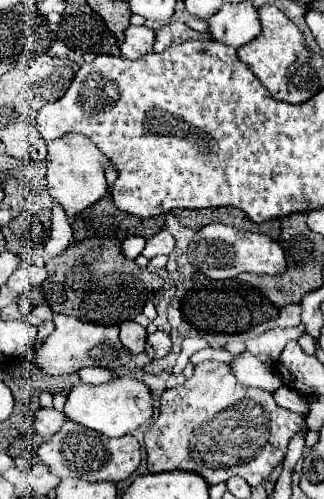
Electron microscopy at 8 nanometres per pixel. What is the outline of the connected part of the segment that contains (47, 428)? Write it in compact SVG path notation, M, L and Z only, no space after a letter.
M42 407L36 411L36 417L34 417L34 429L42 435L42 437L50 437L54 435L62 423L64 423L64 413L62 411L56 411L54 407Z

